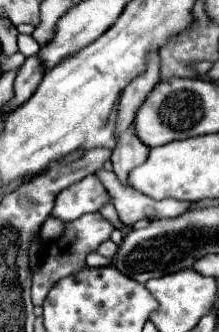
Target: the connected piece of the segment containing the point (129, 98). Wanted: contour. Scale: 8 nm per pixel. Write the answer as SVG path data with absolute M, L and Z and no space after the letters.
M151 54L149 56L149 64L147 64L147 72L143 76L135 78L125 88L125 92L121 94L119 110L117 110L117 126L115 126L115 134L117 136L133 124L133 116L137 114L137 108L145 102L145 98L149 96L149 92L159 82L159 66L161 66L159 64L159 56Z

